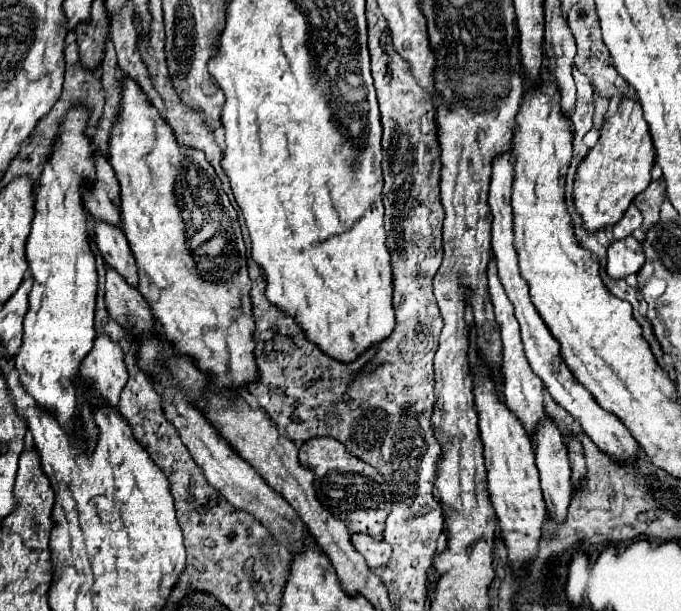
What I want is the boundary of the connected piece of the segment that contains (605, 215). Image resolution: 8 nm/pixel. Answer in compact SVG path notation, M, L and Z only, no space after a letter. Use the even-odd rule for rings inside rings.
M623 98L617 112L605 120L601 138L581 162L573 184L575 208L581 214L587 230L595 232L617 224L633 198L649 186L653 164L655 146L651 142L649 126L643 120L641 104L635 98Z

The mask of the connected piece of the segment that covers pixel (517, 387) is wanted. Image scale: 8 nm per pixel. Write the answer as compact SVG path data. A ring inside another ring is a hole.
M493 260L489 262L489 272L487 274L489 274L489 294L491 294L493 308L495 308L495 320L501 328L501 340L503 340L503 378L505 378L503 394L505 394L505 404L513 414L517 414L517 420L521 420L529 438L535 438L537 428L539 428L541 420L545 418L545 412L543 412L543 382L531 370L531 366L529 366L529 362L523 354L523 342L521 342L517 318L513 314L513 304L509 302L505 290L501 290L501 282L497 278L497 266L495 266Z

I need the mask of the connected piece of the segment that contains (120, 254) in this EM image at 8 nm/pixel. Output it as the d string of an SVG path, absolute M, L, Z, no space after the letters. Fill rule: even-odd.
M97 222L95 224L95 240L105 258L105 264L109 264L119 276L123 276L129 286L137 288L137 284L139 284L137 266L135 266L135 258L131 256L129 246L127 246L125 234L115 226Z

